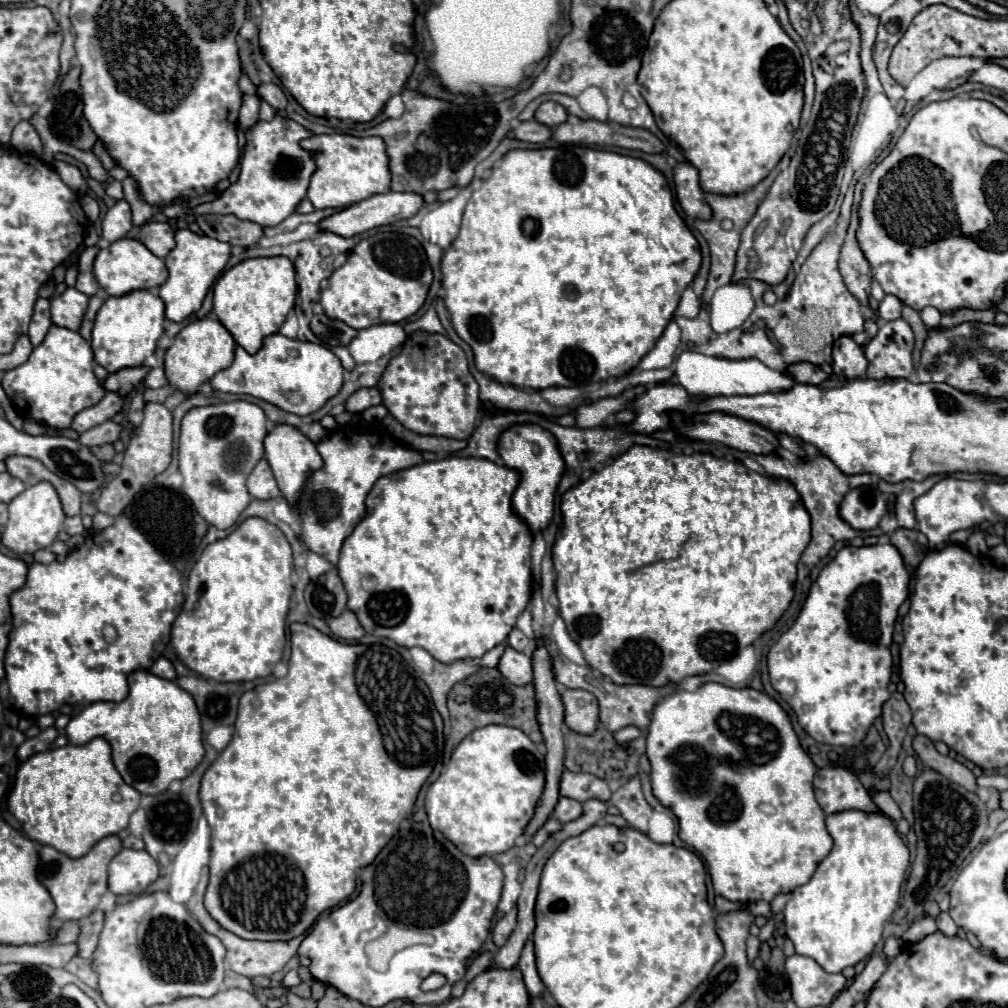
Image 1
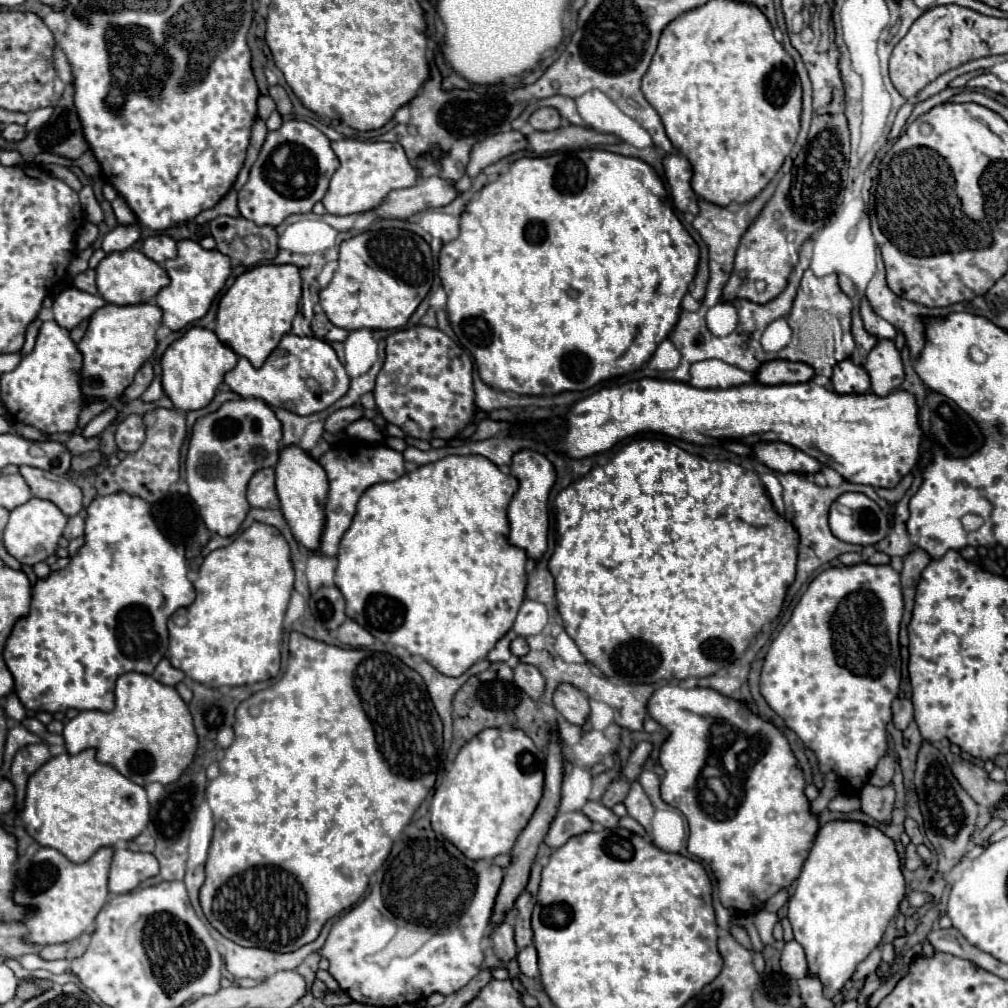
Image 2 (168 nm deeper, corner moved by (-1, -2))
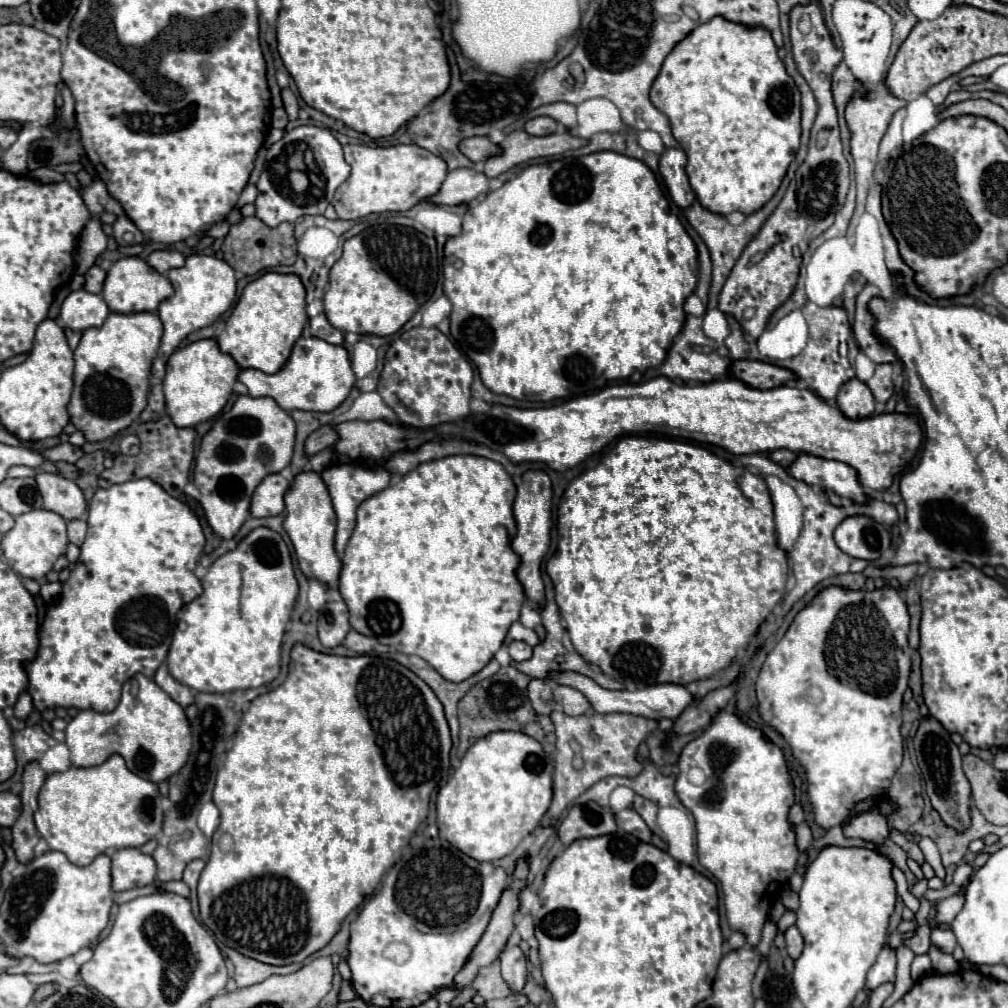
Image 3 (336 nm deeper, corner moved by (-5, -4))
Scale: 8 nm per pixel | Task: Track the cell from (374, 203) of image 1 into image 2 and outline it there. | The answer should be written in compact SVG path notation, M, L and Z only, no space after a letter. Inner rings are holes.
M441 176L419 180L411 188L393 190L377 208L383 218L409 218L427 208L441 208L459 196L455 182Z

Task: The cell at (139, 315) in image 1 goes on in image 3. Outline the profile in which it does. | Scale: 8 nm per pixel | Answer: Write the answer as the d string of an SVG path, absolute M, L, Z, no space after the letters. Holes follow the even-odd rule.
M111 312L103 326L83 332L75 348L75 388L69 416L89 442L105 440L127 428L147 406L151 364L157 356L161 334L163 324L155 312Z

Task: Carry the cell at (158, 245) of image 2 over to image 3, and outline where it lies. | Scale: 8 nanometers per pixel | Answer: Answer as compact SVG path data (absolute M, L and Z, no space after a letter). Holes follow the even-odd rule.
M163 248L163 250L153 250L147 256L147 262L161 274L167 274L171 268L179 268L185 264L185 256L179 250L173 248Z

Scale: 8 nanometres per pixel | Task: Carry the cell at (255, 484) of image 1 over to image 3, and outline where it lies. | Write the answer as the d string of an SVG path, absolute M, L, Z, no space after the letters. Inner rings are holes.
M269 474L261 480L261 484L253 492L251 500L251 516L277 516L285 510L283 494L289 488L289 480L281 474Z

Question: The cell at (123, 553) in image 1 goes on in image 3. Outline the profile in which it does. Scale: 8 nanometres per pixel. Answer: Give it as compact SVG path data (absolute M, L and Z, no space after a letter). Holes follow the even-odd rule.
M149 478L143 480L131 480L131 482L123 482L123 484L115 484L107 490L99 488L91 500L89 506L89 518L87 518L89 530L87 530L87 538L81 544L81 556L75 564L75 568L71 570L69 578L63 582L63 590L61 590L61 600L47 610L45 620L41 624L41 632L39 632L39 650L35 654L33 660L25 662L23 668L27 672L29 678L29 686L27 692L33 698L33 706L35 710L43 712L47 708L77 708L77 710L95 710L95 712L113 712L115 706L119 704L119 696L121 696L121 686L125 680L129 680L133 674L141 672L147 678L153 678L157 668L161 666L161 662L167 658L169 646L171 646L171 638L173 638L173 628L175 628L175 614L177 610L183 606L183 602L193 600L199 596L201 590L201 582L195 578L193 570L197 564L197 558L205 546L205 536L201 530L201 524L197 520L197 516L191 512L191 508L187 504L183 504L181 500L169 496L159 484L155 484Z

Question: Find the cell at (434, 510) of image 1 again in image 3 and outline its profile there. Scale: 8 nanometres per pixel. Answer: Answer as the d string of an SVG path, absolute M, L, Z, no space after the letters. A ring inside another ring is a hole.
M452 455L425 462L419 468L407 472L403 476L403 480L397 482L395 486L387 486L379 494L367 498L357 508L357 526L343 552L343 558L341 558L343 566L341 566L341 574L339 574L339 592L351 612L351 628L355 628L357 632L361 632L365 636L373 636L381 644L387 644L403 654L415 654L415 656L423 658L445 680L463 682L469 676L473 676L475 672L479 672L493 658L493 654L501 648L509 626L519 618L521 606L525 602L525 590L517 578L517 568L519 568L521 560L511 548L511 540L515 536L513 500L515 500L515 484L511 480L511 476L505 472L505 468L499 462L475 455Z

